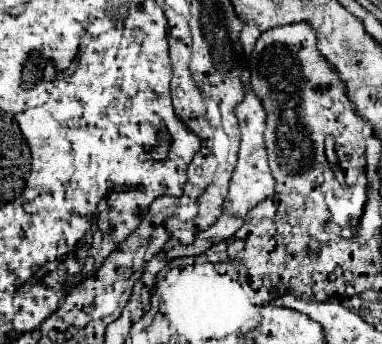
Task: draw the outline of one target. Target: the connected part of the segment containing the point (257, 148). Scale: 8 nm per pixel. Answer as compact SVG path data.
M243 67L241 81L245 91L245 99L239 103L239 107L235 107L235 115L237 115L239 125L241 125L241 149L239 149L239 161L235 165L233 177L231 177L229 193L227 193L227 199L223 203L223 215L209 229L199 231L191 245L183 245L177 239L173 239L173 259L179 257L179 255L201 255L209 247L213 247L215 243L233 237L233 233L243 225L243 219L245 219L247 211L253 209L259 201L263 201L263 199L267 199L267 197L271 197L275 193L275 179L273 179L271 169L267 165L267 149L265 149L265 141L263 141L267 115L263 111L261 99L251 89L250 75L249 69Z

